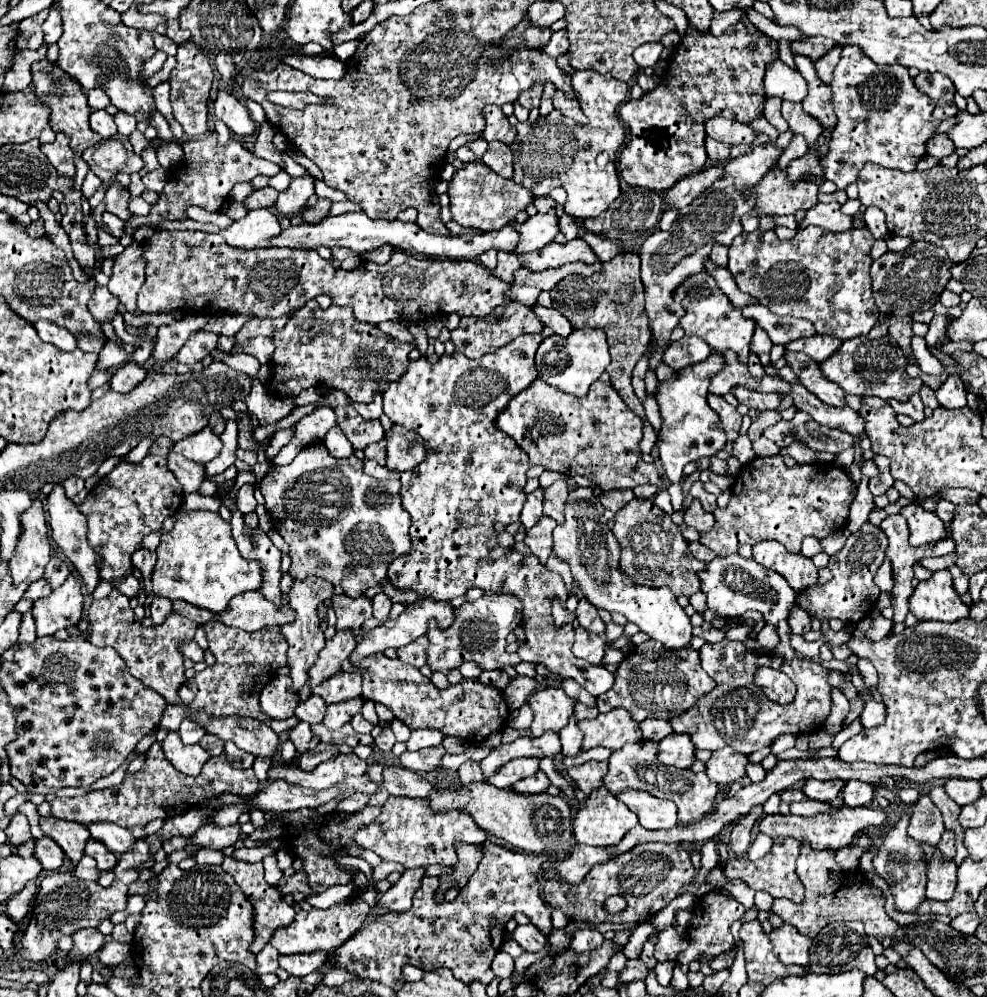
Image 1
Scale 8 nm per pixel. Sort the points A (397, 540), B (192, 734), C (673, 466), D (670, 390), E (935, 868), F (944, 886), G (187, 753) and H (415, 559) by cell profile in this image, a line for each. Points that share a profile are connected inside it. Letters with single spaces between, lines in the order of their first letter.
A
B
C D
E F
G
H

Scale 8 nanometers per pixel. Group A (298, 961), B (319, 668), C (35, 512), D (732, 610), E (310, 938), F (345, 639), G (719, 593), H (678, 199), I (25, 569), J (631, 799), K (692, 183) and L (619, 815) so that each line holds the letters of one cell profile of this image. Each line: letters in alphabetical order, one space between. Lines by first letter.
A
B F
C I
D G
E
H K
J
L

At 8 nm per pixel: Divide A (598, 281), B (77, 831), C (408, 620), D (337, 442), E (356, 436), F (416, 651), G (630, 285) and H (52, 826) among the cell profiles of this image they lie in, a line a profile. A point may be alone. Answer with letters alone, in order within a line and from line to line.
A G
B H
C
D
E
F

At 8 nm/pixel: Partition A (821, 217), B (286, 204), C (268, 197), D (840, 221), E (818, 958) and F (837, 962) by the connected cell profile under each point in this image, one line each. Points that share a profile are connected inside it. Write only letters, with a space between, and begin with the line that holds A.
A D
B
C
E F

